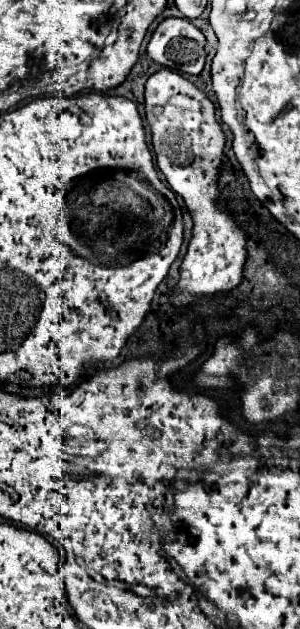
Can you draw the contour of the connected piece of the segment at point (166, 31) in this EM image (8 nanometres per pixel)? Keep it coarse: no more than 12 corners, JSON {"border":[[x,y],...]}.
{"border":[[165,18],[147,54],[197,76],[207,40],[187,18]]}

